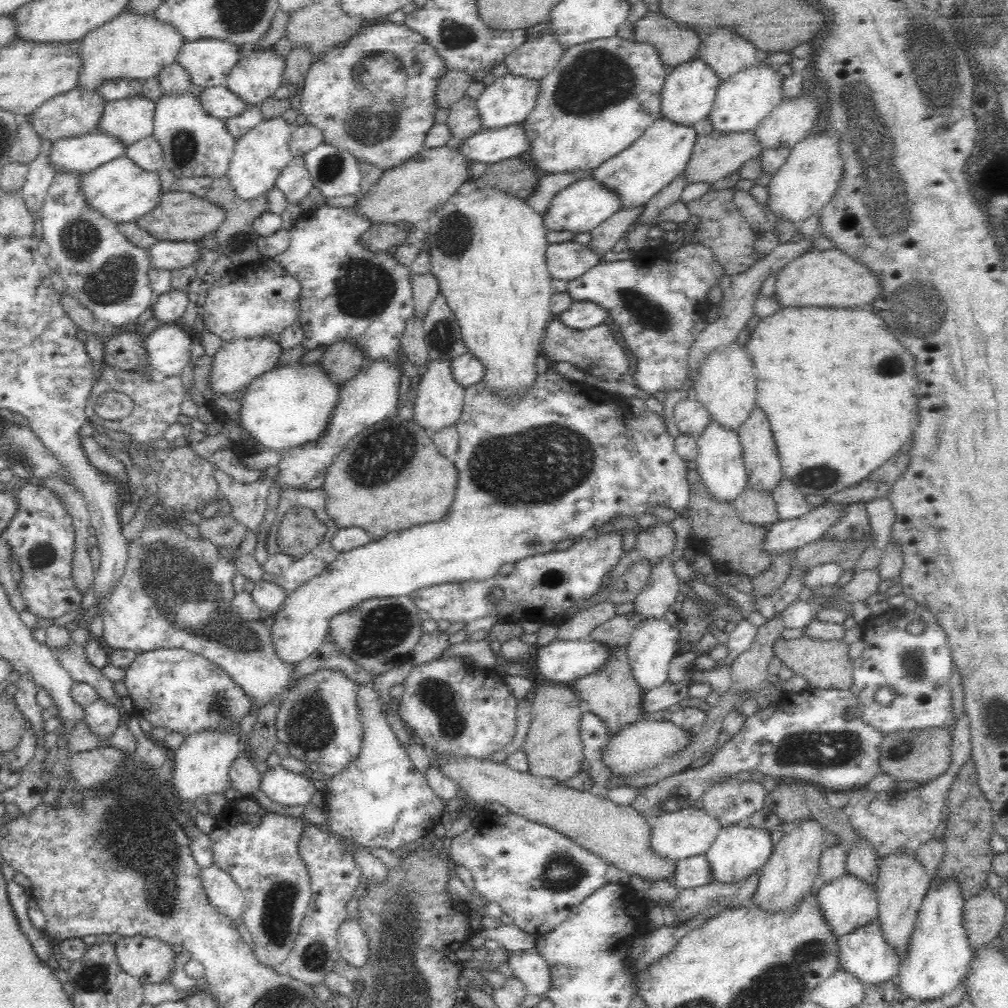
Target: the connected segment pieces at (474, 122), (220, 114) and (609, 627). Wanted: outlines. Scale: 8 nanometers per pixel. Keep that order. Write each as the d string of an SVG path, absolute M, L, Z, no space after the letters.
M462 97L458 102L451 104L448 110L450 114L445 124L450 129L450 137L464 140L481 130L474 99Z
M226 85L202 89L198 101L207 116L224 121L247 110L247 104L229 92Z
M636 612L627 615L616 615L614 618L596 626L589 639L598 640L607 646L626 647L630 642L633 630L644 617Z

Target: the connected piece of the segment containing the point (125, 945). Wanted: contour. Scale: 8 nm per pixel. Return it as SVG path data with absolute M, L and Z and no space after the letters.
M124 936L113 945L122 970L130 976L136 977L140 982L167 982L168 974L172 972L174 967L177 967L174 964L175 954L171 945L158 940L156 937Z

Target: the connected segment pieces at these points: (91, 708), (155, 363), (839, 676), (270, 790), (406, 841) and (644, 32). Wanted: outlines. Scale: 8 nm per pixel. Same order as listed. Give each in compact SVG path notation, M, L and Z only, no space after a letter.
M98 698L84 708L84 723L90 727L90 733L100 739L100 746L106 746L103 742L113 735L125 717L119 706L120 703L116 707Z
M174 324L161 325L145 338L148 365L158 378L179 375L191 360L192 333Z
M802 635L790 640L780 637L773 644L773 655L780 659L784 667L791 669L794 675L803 677L808 689L848 689L853 680L853 662L848 657L848 649L843 639L824 641Z
M282 765L267 769L259 786L272 801L286 807L305 807L315 792L309 774L290 772Z
M364 684L357 689L357 709L364 729L360 754L342 772L326 780L326 789L322 794L323 804L326 806L326 824L329 825L330 832L340 835L351 845L362 845L370 850L384 848L394 852L403 846L414 844L419 838L434 830L434 826L446 816L445 804L436 797L436 793L429 787L427 778L414 767L406 749L400 745L394 730L386 721L386 706L380 703L372 685Z
M647 12L635 22L632 40L652 44L660 61L676 68L697 57L703 35L668 19L662 12Z

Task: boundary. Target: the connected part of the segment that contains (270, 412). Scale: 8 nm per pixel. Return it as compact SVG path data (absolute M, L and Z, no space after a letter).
M297 361L280 368L274 367L246 387L239 410L242 429L265 450L279 452L314 442L324 434L328 418L338 402L341 387L318 364L302 365Z

